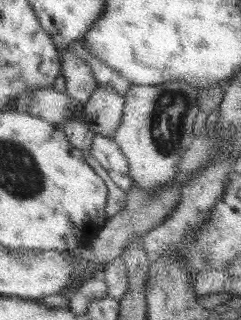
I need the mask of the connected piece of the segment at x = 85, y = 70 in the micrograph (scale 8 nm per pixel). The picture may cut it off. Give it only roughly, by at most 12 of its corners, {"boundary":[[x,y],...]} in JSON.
{"boundary":[[63,53],[65,92],[84,105],[98,86],[91,67]]}

